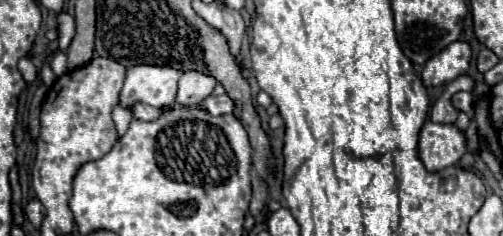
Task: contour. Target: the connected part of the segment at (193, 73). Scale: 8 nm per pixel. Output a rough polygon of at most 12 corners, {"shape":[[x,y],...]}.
{"shape":[[198,70],[182,74],[178,104],[200,104],[216,78]]}

